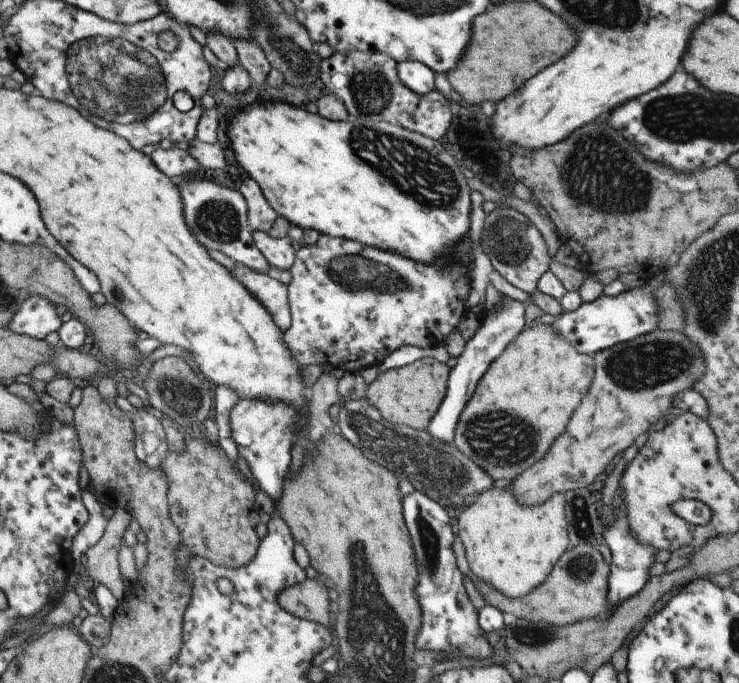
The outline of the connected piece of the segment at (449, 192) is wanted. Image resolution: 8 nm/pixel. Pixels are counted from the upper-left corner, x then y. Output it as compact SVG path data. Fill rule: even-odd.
M266 101L265 103L250 103L242 107L229 120L227 136L231 142L235 159L249 176L260 185L270 206L280 217L287 219L290 226L298 226L306 230L310 228L310 230L317 230L325 235L355 240L371 247L390 248L394 252L402 252L402 256L408 256L416 262L426 262L426 264L444 256L444 250L454 246L470 230L470 188L466 184L467 178L464 178L462 171L458 170L454 157L450 156L443 142L429 139L422 133L409 131L404 127L386 121L374 121L372 118L365 117L356 117L354 122L350 122L350 120L334 122L334 120L326 120L320 114L314 114L286 101Z

